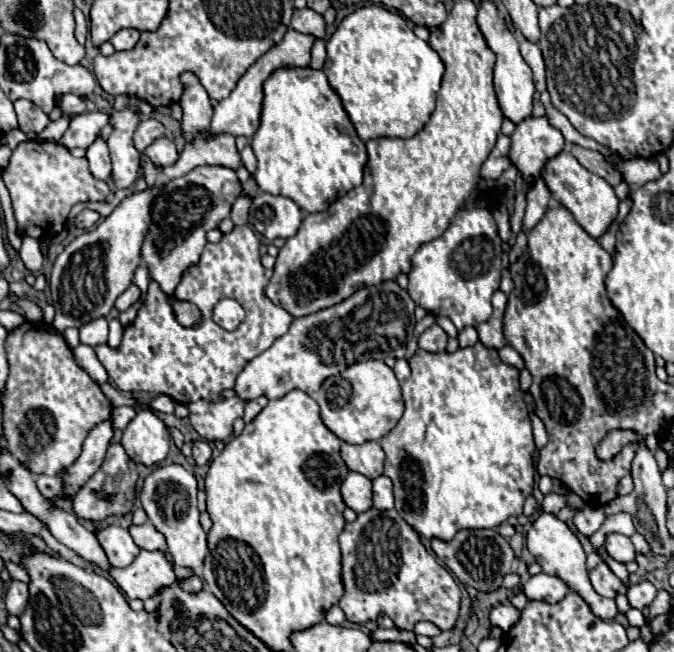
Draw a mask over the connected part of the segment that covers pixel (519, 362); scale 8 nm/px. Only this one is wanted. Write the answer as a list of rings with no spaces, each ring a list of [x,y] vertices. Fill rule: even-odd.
[[[506,345],[506,347],[502,347],[500,351],[498,351],[498,355],[500,355],[500,359],[506,363],[506,365],[510,365],[510,367],[516,367],[516,369],[524,369],[524,359],[518,355],[518,351],[514,351],[510,345]]]

